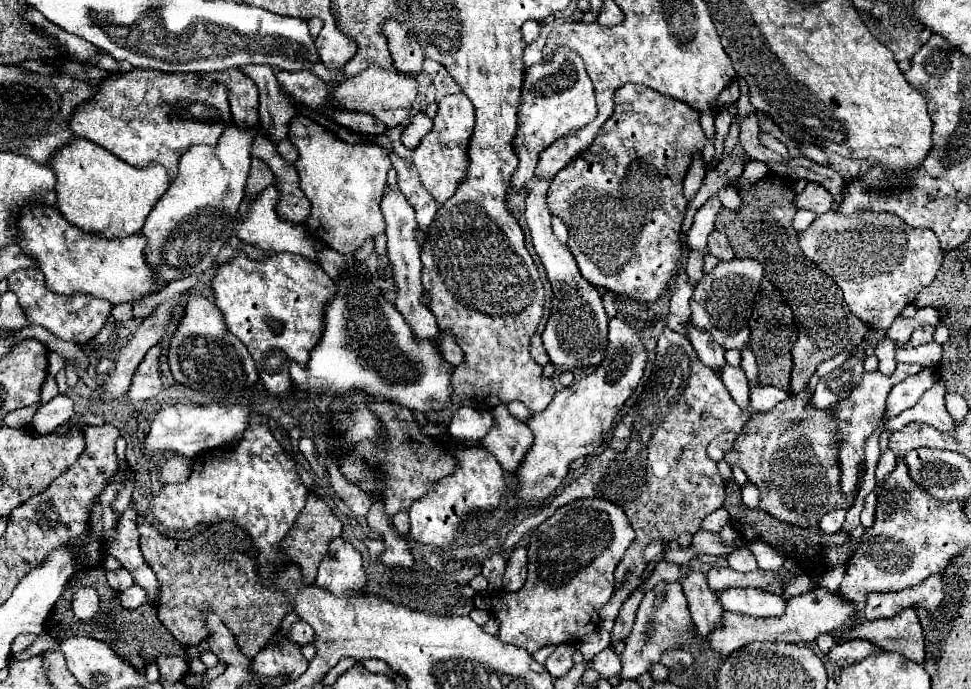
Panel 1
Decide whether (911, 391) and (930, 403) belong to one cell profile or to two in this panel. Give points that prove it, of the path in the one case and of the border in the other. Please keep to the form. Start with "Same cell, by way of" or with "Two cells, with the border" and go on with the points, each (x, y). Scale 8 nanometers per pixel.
Two cells, with the border (886, 419), (900, 416), (900, 413), (903, 413), (906, 409), (911, 409), (924, 396), (924, 393), (936, 384), (938, 379)

